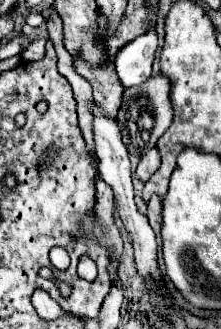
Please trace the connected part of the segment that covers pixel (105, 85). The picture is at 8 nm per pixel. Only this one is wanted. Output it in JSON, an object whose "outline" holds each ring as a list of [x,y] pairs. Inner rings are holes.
{"outline":[[[73,61],[73,69],[75,69],[75,73],[79,73],[81,77],[85,77],[91,83],[95,103],[107,115],[111,115],[111,117],[117,115],[125,87],[121,85],[121,81],[115,73],[115,65],[105,65],[105,69],[93,69],[89,65],[75,65],[75,61]]]}

